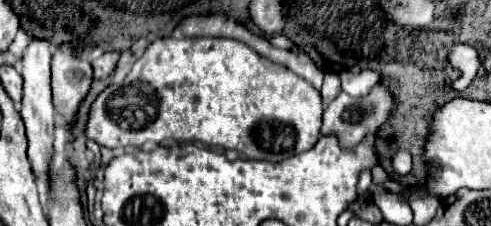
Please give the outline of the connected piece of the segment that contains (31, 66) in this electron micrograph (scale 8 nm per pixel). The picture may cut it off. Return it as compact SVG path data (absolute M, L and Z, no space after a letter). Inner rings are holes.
M31 39L23 57L21 57L21 75L23 75L23 101L21 101L21 117L25 121L27 139L29 139L29 161L33 165L33 173L37 181L47 183L47 171L53 151L55 139L55 121L53 121L53 103L51 103L51 43L45 39Z

